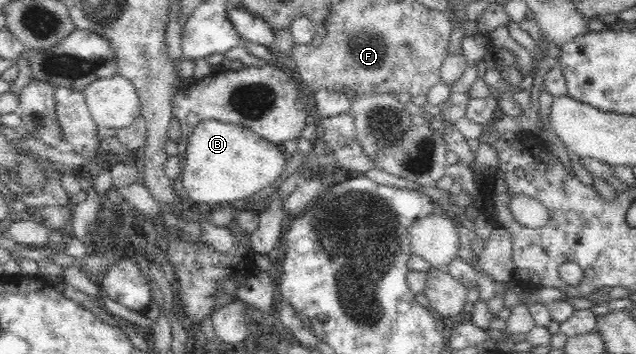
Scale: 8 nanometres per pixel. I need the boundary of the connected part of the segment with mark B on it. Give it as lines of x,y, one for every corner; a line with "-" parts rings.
202,121
192,129
185,143
187,151
180,164
180,183
185,199
204,209
217,204
242,203
258,191
272,187
286,169
288,156
281,145
236,124

